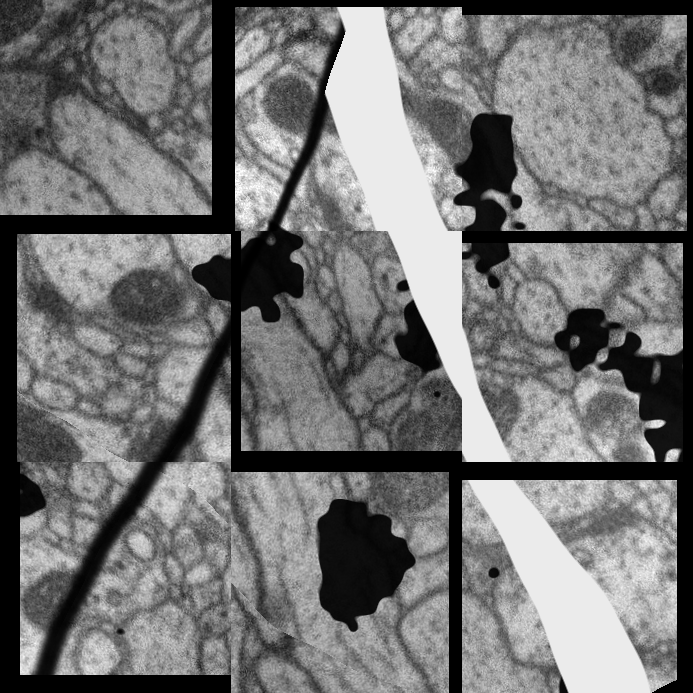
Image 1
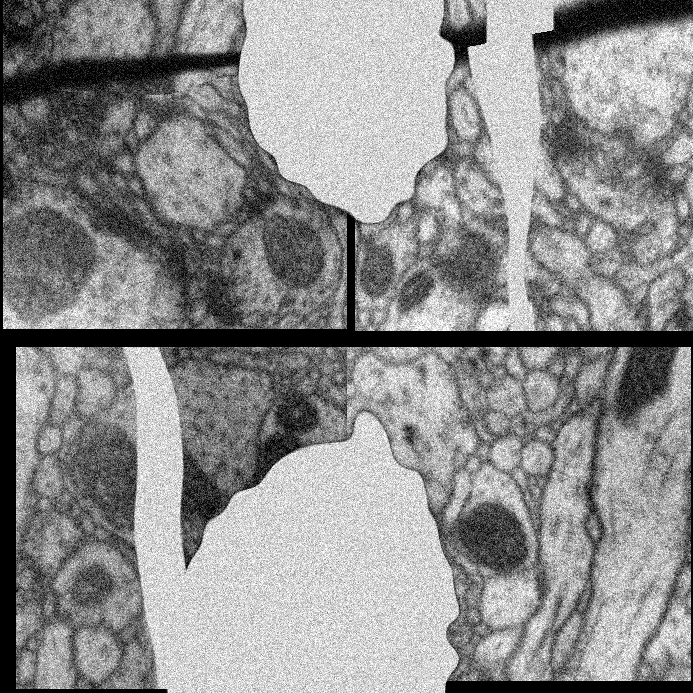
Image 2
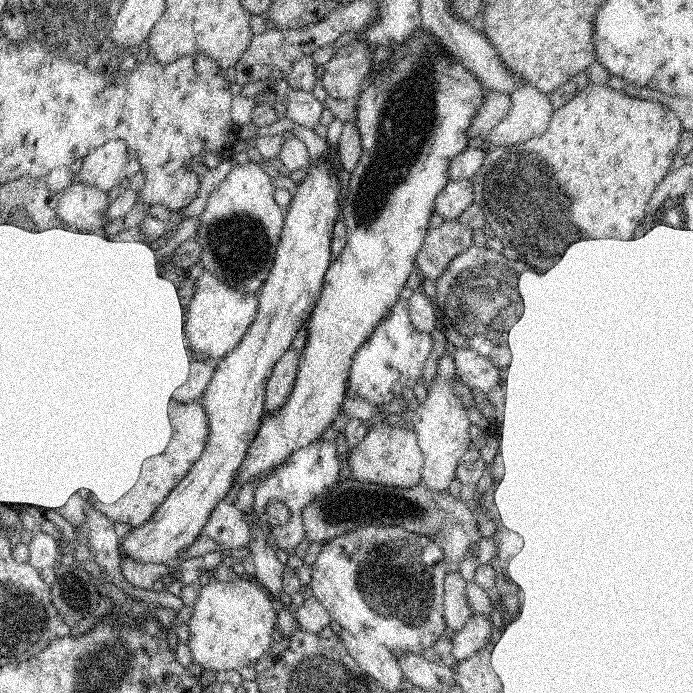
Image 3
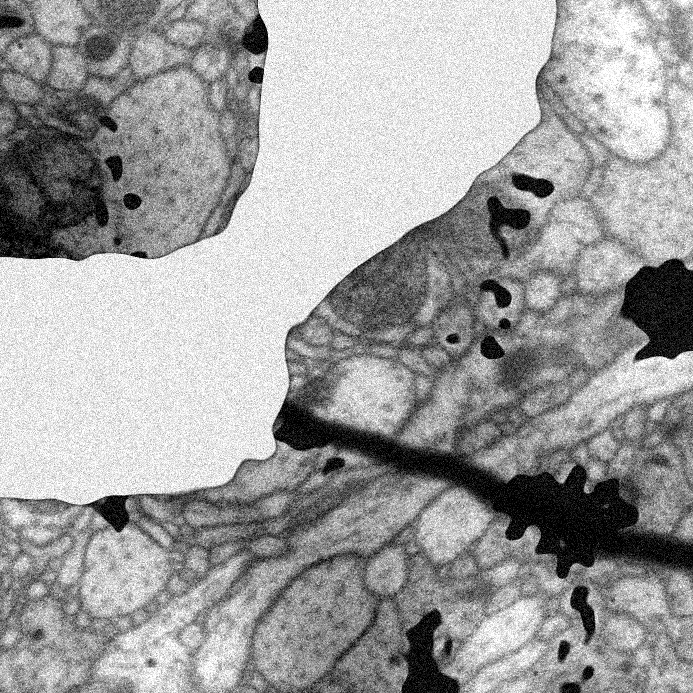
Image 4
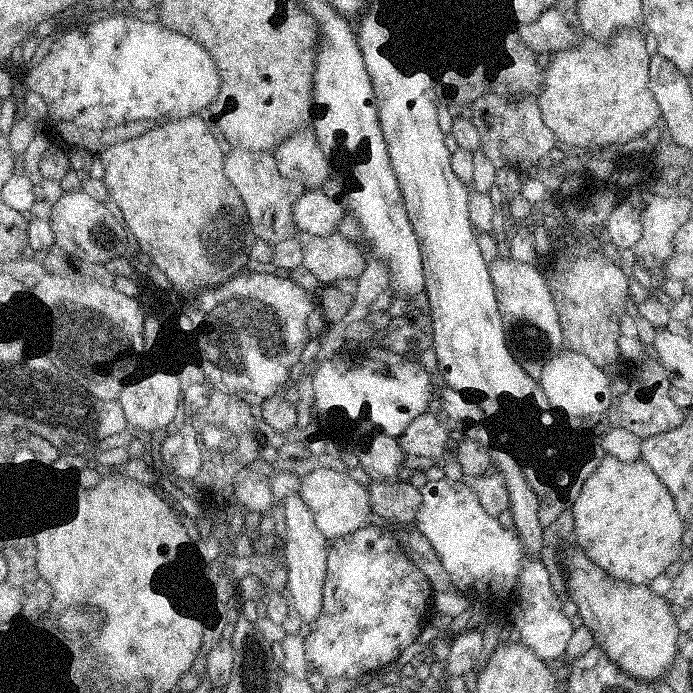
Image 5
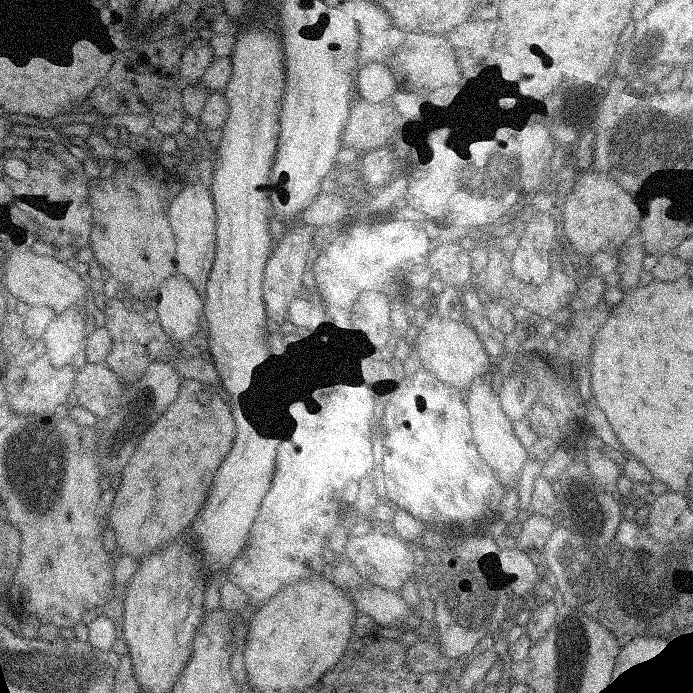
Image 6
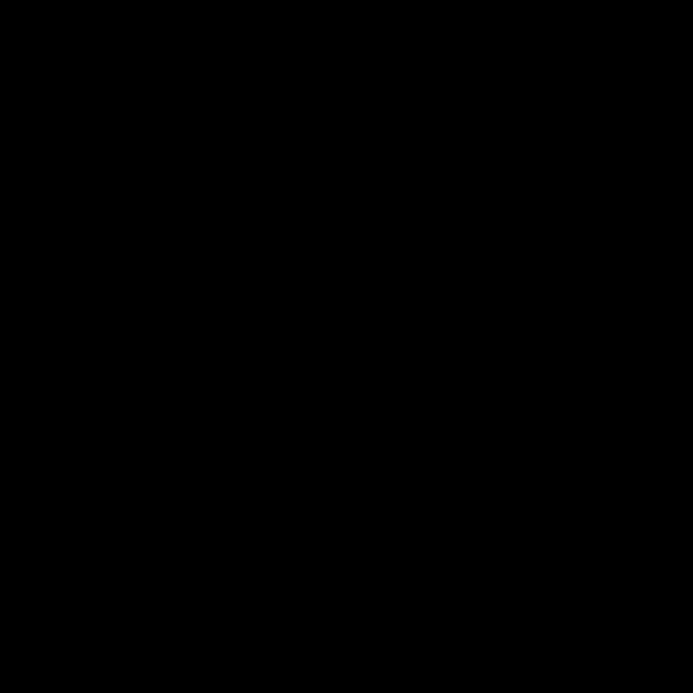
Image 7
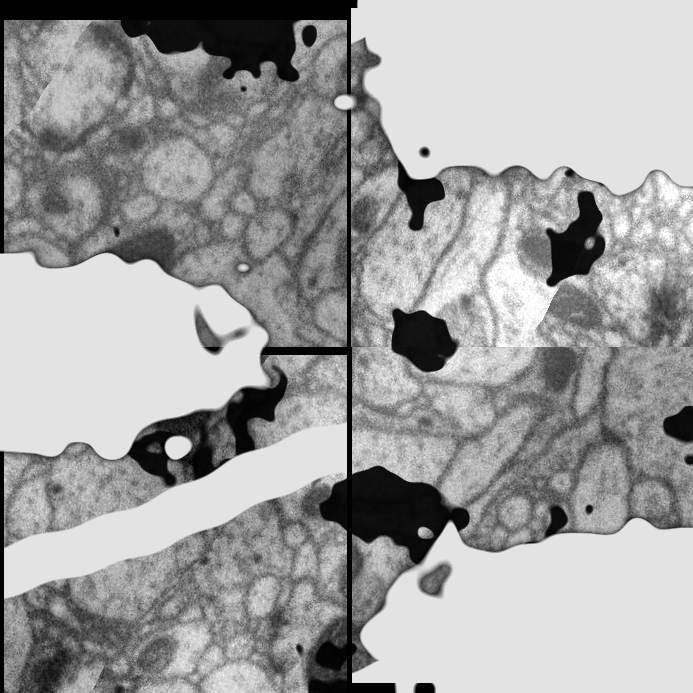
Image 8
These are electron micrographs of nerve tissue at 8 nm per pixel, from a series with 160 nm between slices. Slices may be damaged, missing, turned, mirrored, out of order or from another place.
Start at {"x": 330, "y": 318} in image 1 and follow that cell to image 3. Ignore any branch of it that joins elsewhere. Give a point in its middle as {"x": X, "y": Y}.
{"x": 392, "y": 359}

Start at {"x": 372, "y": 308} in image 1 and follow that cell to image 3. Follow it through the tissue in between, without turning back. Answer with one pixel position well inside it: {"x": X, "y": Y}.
{"x": 442, "y": 422}

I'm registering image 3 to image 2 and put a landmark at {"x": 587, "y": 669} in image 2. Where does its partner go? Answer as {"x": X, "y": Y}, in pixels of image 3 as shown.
{"x": 295, "y": 392}

